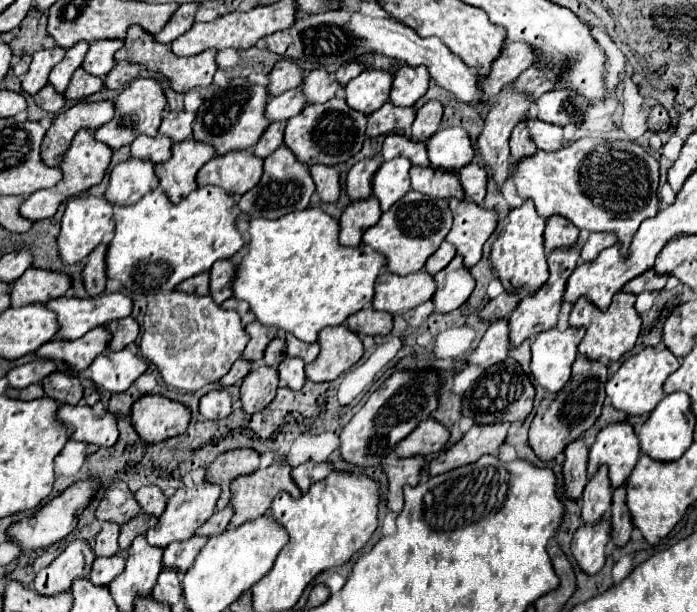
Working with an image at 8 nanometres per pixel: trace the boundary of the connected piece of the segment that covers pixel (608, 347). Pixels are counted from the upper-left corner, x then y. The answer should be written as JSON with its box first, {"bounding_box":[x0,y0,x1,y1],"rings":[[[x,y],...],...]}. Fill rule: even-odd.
{"bounding_box":[569,292,641,362],"rings":[[[617,292],[613,296],[611,306],[605,312],[597,312],[593,304],[585,304],[585,300],[577,300],[569,316],[569,326],[587,330],[583,342],[579,344],[579,354],[585,356],[587,360],[609,360],[609,362],[621,360],[623,354],[627,354],[635,346],[641,330],[641,316],[635,312],[633,304],[635,304],[635,296],[625,292]]]}

